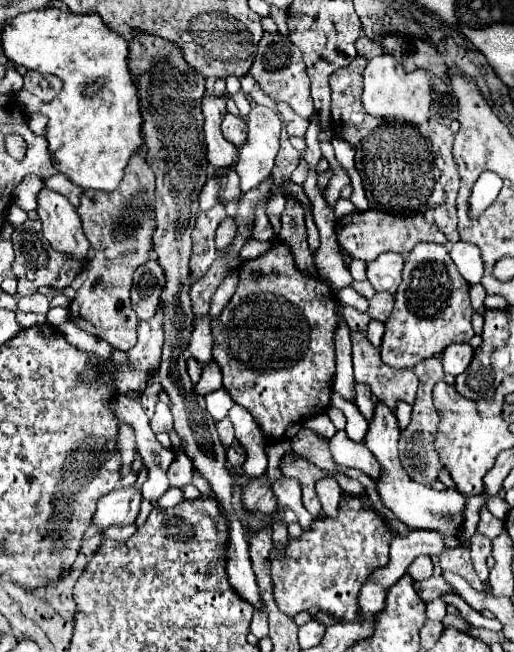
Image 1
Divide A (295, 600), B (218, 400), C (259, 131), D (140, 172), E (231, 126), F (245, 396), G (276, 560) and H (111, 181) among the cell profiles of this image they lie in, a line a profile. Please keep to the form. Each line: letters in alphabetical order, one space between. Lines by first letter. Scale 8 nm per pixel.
A G
B
C
D
E
F
H

